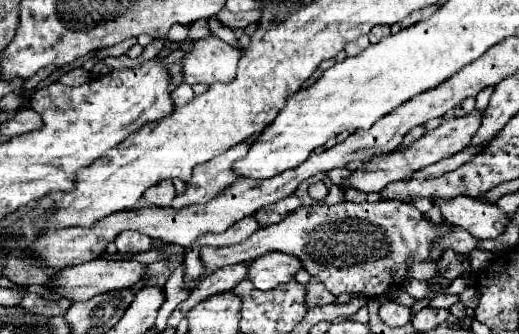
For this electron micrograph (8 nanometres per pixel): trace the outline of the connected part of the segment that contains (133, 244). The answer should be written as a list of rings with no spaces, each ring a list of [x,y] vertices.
[[[123,231],[121,235],[117,235],[115,245],[121,255],[137,255],[141,251],[151,249],[151,237],[141,235],[137,231]]]

